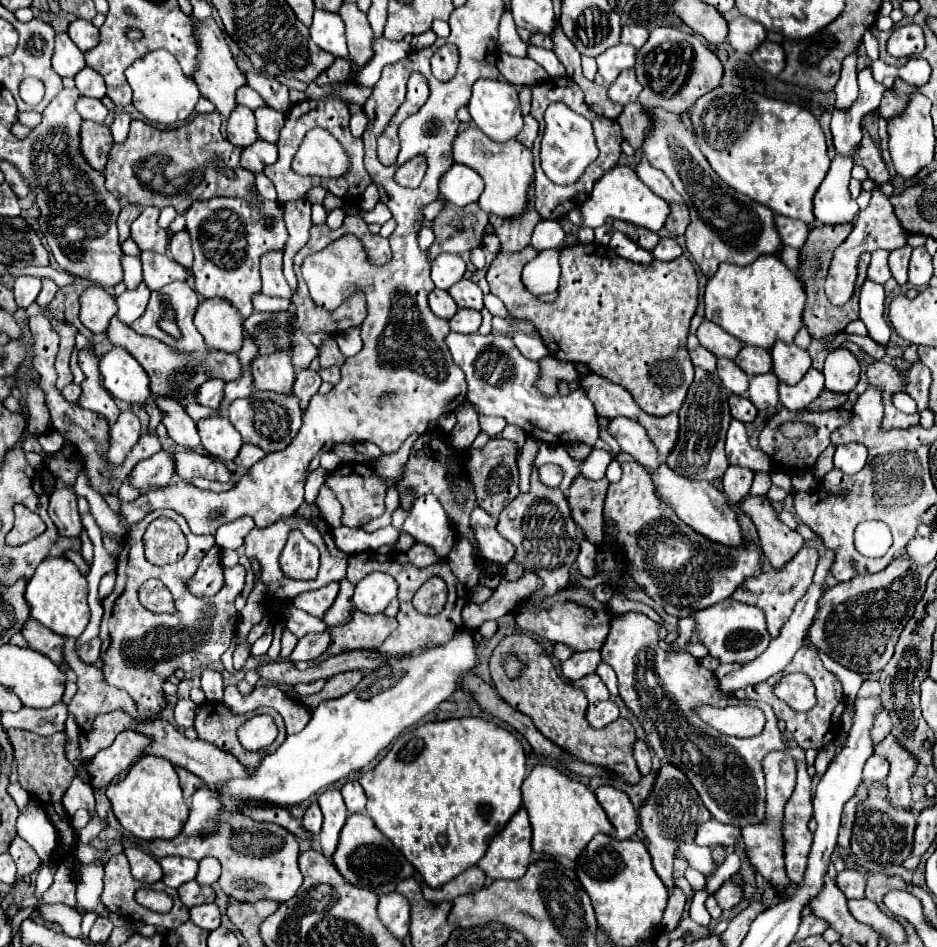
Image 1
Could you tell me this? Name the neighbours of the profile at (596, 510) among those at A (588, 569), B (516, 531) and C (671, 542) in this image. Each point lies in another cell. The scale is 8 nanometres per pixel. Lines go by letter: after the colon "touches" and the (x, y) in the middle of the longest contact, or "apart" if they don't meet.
A: touches (590, 541)
B: touches (572, 517)
C: touches (603, 502)

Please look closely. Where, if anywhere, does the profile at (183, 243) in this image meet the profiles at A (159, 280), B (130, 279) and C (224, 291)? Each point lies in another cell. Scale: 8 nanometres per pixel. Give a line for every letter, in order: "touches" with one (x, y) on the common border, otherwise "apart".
A: touches (177, 261)
B: apart
C: touches (191, 246)

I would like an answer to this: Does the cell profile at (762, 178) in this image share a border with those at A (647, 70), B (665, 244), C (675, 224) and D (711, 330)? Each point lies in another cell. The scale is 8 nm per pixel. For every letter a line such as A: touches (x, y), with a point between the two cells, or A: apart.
A: touches (703, 95)
B: apart
C: apart
D: apart

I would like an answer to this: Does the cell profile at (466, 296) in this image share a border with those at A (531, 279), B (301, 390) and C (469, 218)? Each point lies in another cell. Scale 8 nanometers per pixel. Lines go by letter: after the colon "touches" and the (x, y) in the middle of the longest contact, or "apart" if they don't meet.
A: apart
B: apart
C: apart

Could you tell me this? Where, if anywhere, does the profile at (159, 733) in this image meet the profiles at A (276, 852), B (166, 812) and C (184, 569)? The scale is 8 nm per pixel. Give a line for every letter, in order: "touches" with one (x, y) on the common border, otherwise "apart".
A: touches (209, 787)
B: touches (164, 759)
C: touches (153, 719)

